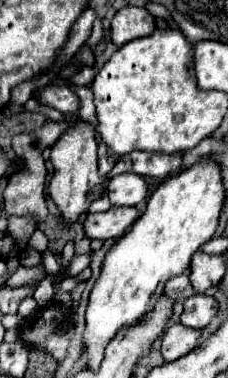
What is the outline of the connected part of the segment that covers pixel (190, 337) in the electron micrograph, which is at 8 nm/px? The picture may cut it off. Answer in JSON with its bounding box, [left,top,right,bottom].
[161,323,203,361]

